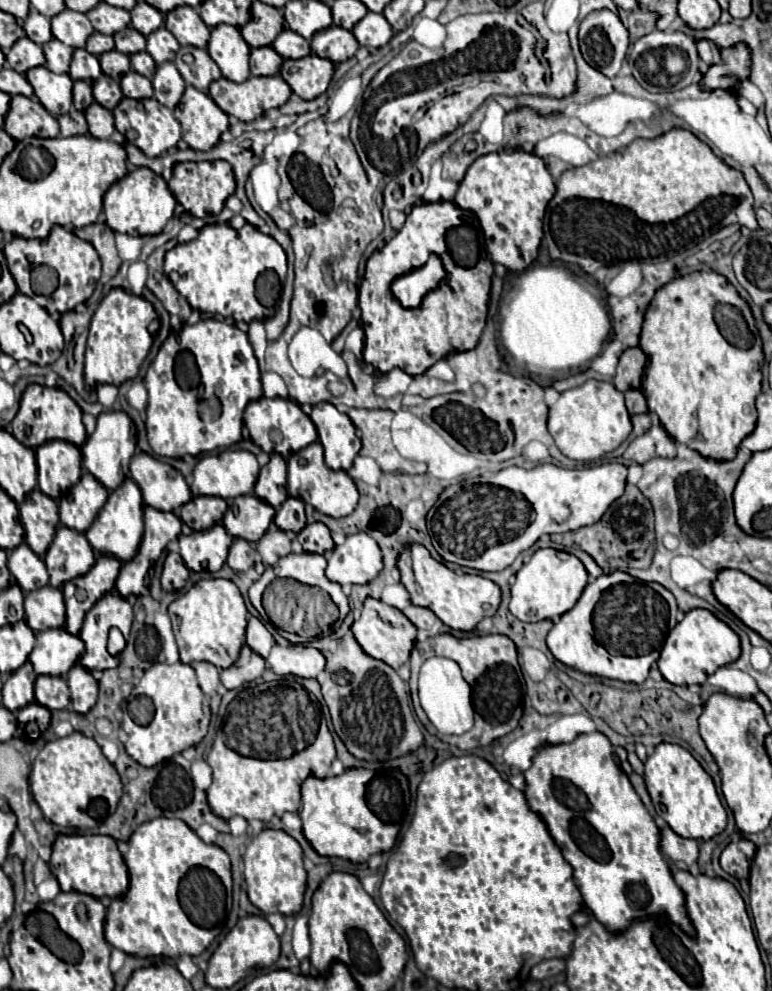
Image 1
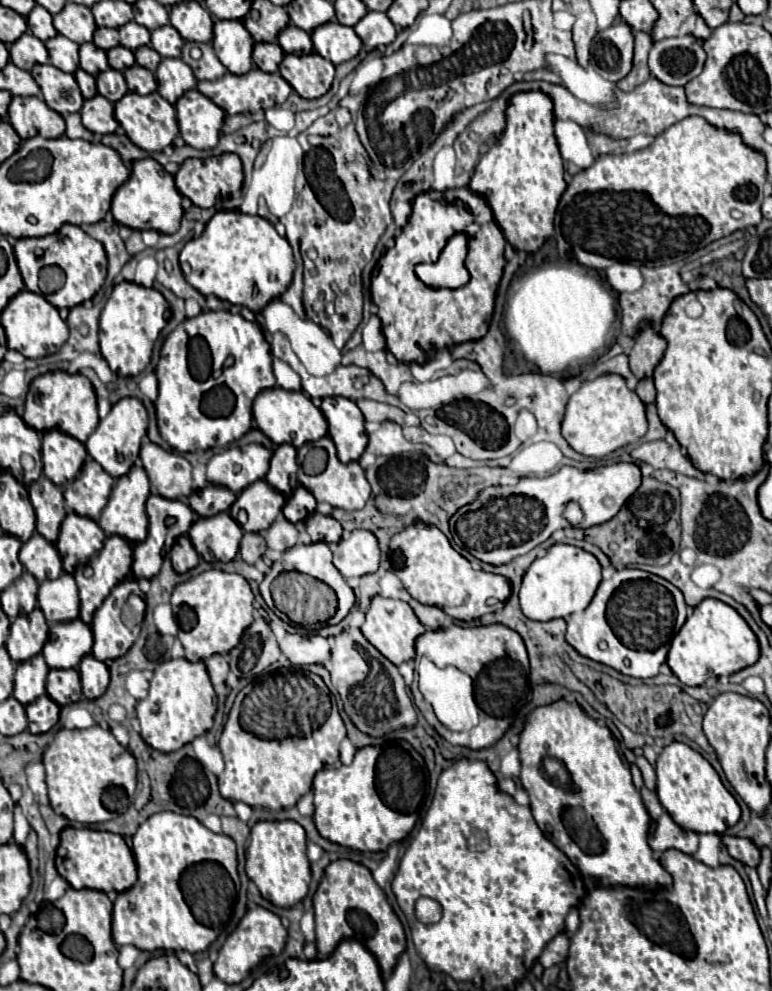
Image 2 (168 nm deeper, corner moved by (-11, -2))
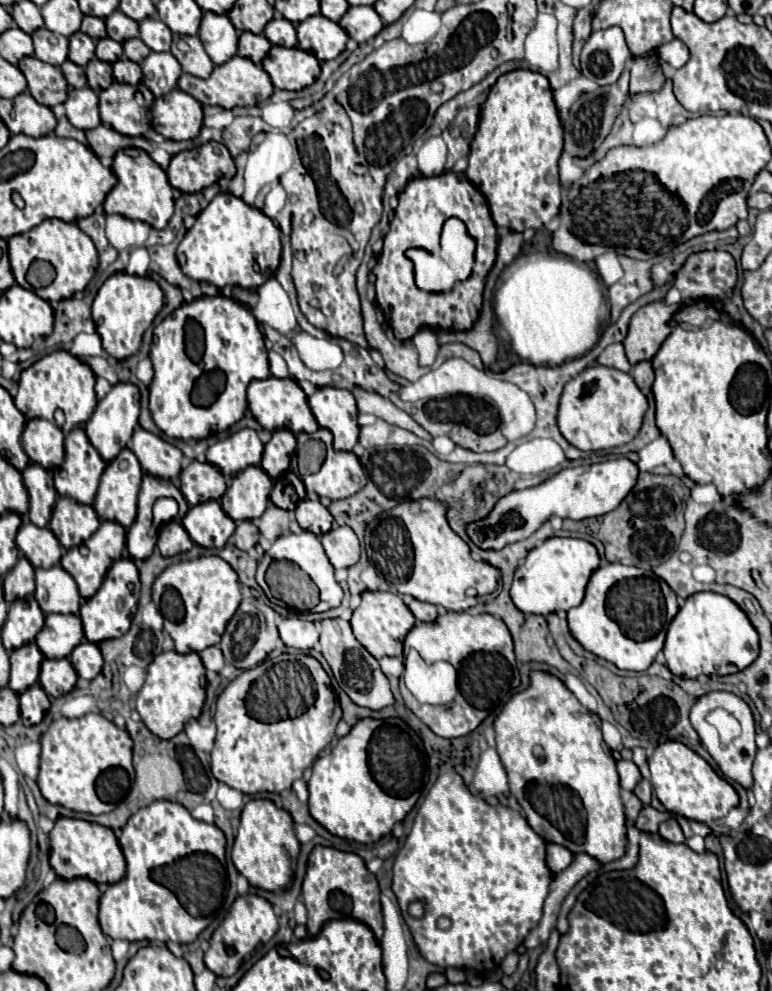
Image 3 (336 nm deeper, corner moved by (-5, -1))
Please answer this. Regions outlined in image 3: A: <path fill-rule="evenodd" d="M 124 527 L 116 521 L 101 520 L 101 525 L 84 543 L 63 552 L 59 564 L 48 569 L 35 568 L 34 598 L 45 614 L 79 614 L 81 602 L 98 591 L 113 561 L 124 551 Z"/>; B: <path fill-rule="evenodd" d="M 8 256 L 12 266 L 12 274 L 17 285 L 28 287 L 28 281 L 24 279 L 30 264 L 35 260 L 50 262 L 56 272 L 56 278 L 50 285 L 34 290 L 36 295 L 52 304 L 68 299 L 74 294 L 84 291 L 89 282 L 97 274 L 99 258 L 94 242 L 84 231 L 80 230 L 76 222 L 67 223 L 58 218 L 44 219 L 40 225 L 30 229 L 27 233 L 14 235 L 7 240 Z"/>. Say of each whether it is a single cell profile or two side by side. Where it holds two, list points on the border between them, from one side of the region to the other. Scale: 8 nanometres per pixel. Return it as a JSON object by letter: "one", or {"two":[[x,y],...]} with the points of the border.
{"A":{"two":[[58,564],[74,579],[79,594],[83,599]]},"B":"one"}

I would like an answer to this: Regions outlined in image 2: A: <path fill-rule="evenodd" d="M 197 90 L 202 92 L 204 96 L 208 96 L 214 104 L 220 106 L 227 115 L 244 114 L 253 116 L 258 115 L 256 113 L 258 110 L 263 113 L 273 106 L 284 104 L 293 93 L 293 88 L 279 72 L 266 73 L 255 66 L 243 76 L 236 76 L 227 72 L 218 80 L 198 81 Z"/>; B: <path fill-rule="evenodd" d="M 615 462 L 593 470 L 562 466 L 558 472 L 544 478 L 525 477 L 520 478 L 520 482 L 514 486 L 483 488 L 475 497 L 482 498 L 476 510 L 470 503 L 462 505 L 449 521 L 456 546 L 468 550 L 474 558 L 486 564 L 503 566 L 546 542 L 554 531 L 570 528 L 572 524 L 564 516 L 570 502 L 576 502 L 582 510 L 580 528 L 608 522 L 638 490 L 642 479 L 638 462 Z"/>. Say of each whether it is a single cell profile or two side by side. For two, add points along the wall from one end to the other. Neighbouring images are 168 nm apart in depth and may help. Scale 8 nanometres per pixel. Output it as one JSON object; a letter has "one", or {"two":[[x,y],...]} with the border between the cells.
{"A":"one","B":"one"}

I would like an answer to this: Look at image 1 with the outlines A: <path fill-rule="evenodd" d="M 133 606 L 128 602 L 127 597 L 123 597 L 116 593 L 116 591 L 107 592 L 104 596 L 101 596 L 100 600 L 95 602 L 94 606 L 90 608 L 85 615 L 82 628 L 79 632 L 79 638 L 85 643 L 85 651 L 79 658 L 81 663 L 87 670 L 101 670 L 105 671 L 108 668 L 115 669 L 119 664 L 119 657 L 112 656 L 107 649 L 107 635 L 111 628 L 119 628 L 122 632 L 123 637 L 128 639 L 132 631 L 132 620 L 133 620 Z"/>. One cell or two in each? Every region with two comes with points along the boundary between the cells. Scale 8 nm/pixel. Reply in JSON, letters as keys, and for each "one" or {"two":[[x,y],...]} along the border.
{"A":"one"}

